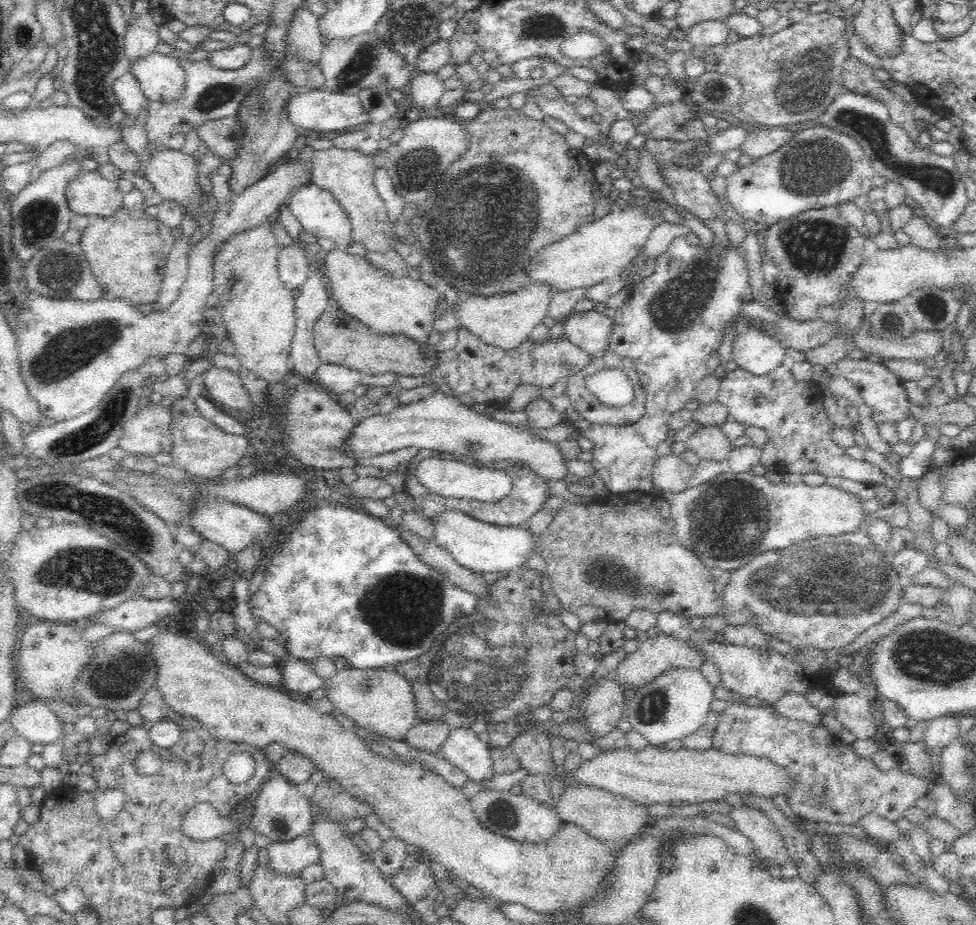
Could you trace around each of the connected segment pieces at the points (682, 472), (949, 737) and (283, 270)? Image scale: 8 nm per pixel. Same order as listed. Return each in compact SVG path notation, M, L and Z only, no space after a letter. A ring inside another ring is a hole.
M672 453L657 459L651 472L651 480L656 489L678 494L688 489L688 480L692 474L694 468Z
M944 716L928 722L923 742L932 755L939 755L942 750L960 736L959 716Z
M293 245L279 251L277 270L280 281L290 290L299 288L308 278L308 262L304 254Z

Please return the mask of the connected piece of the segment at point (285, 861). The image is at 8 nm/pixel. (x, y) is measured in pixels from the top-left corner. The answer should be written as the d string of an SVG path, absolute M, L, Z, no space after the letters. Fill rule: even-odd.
M302 834L290 842L265 842L268 864L278 873L296 874L310 864L318 863L320 849L309 834Z

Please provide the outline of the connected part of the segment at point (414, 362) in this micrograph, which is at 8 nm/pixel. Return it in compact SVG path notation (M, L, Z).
M329 308L322 312L313 328L315 344L320 363L336 364L366 375L395 374L398 377L420 378L432 374L440 365L441 353L427 349L418 341L406 336L374 334L365 324L348 316L344 311Z

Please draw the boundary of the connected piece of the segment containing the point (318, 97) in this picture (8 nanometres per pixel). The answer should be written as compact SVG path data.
M310 89L306 92L298 92L288 102L290 119L296 128L305 130L318 130L318 132L342 132L362 127L370 120L368 111L364 110L358 95L346 93L328 92L322 89Z

